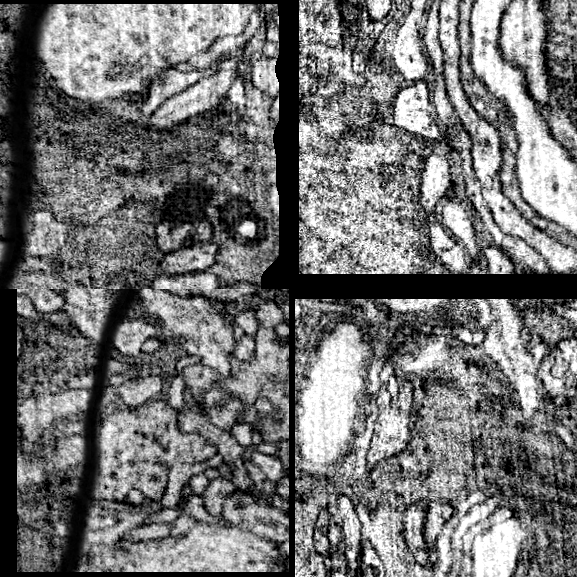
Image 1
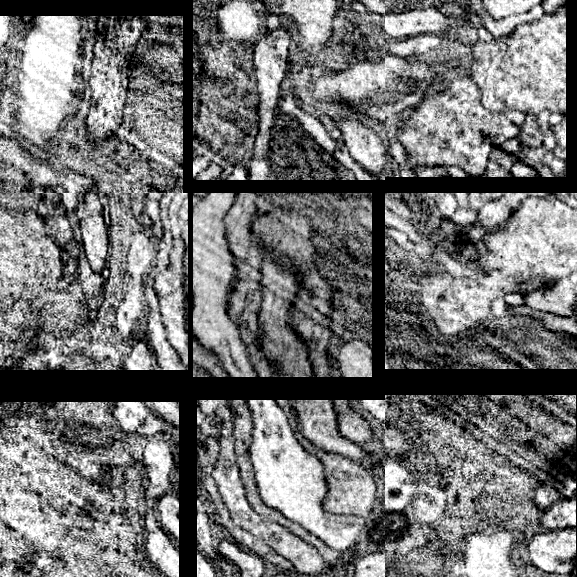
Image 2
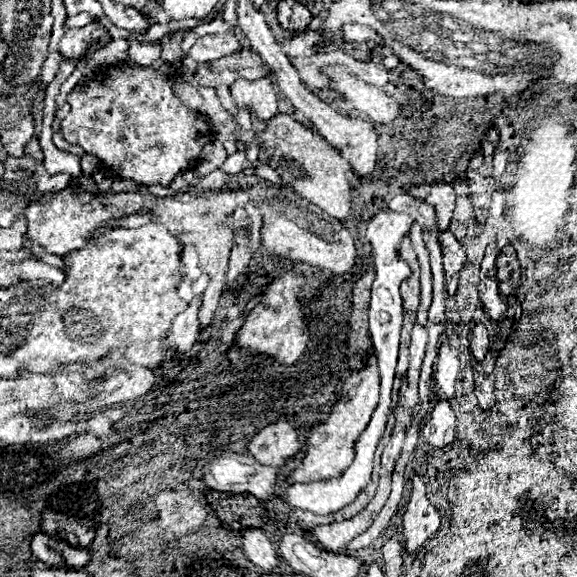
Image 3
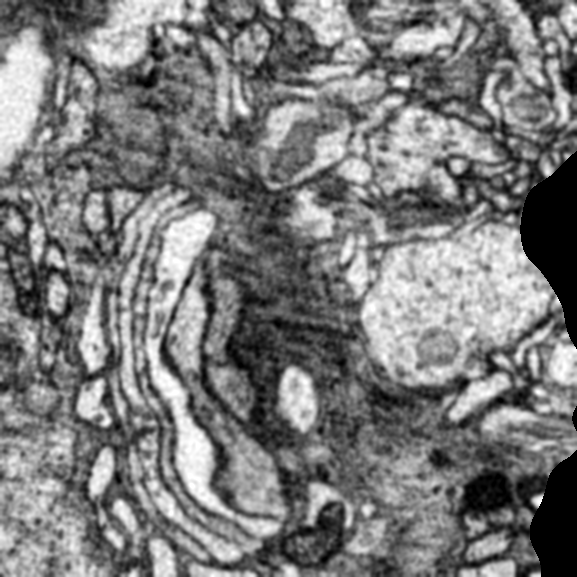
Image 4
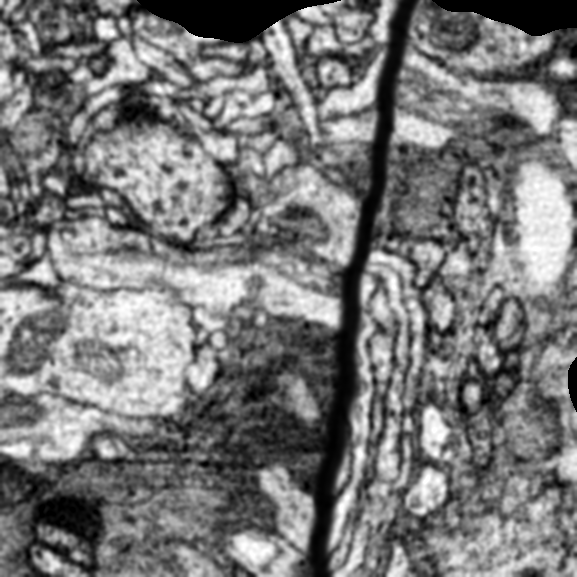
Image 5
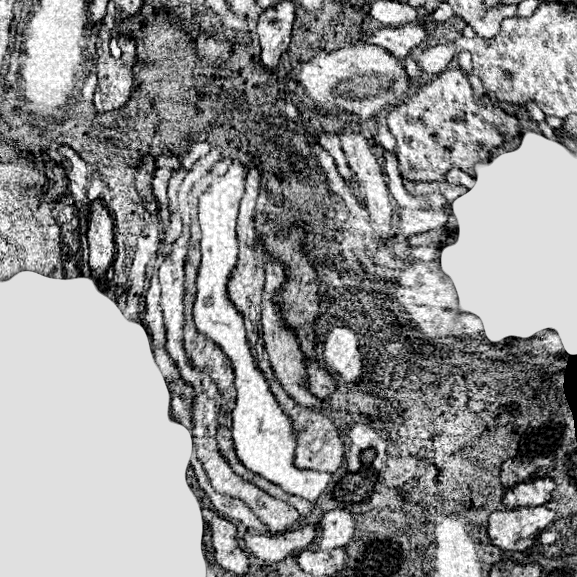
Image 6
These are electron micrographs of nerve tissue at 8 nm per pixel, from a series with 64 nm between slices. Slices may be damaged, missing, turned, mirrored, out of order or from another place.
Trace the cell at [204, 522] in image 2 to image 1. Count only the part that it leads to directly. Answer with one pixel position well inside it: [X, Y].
[455, 217]

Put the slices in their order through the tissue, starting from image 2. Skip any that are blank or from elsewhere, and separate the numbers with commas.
2, 6, 1, 4, 5, 3

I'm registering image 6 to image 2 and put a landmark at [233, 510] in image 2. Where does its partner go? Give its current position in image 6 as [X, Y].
[216, 473]

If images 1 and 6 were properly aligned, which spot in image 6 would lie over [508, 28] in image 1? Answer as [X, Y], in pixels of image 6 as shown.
[225, 288]

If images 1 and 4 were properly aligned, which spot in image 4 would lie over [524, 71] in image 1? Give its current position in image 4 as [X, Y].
[192, 354]

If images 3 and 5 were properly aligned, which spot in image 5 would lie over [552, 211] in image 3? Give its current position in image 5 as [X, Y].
[558, 269]

